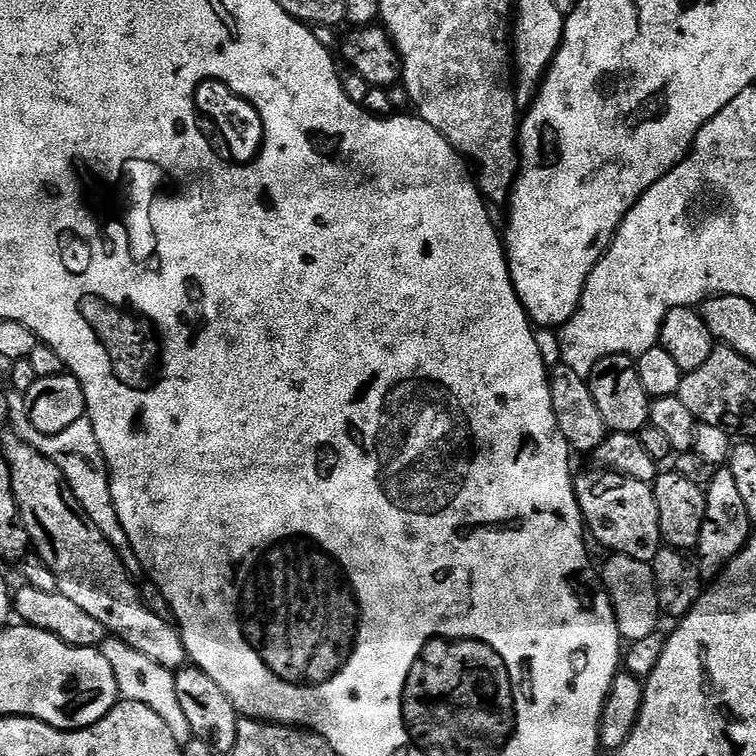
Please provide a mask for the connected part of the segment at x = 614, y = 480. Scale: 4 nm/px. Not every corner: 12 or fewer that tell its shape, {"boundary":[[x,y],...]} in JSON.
{"boundary":[[607,470],[575,477],[587,531],[651,564],[662,547],[653,485]]}

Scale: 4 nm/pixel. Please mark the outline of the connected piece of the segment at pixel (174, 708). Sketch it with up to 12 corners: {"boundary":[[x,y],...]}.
{"boundary":[[105,639],[123,699],[150,706],[181,746],[193,739],[173,673]]}

